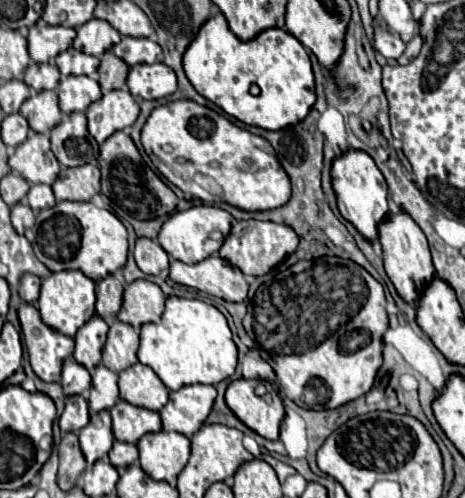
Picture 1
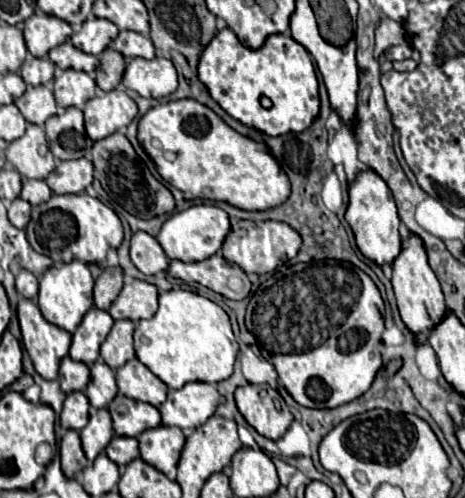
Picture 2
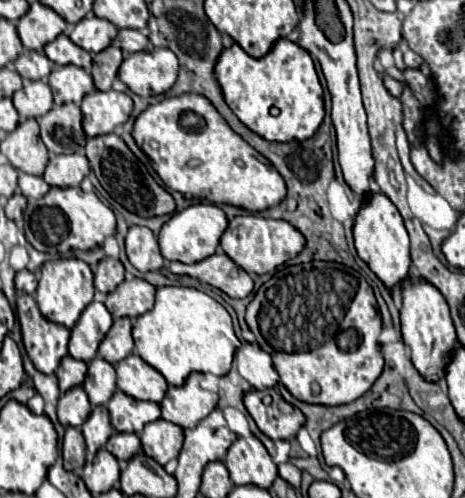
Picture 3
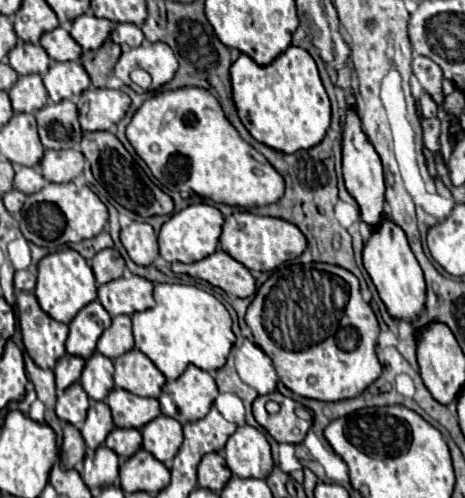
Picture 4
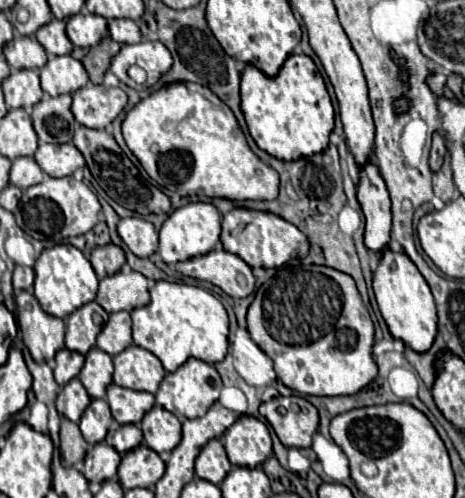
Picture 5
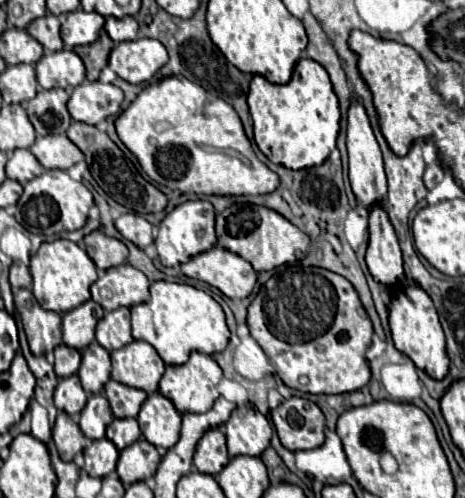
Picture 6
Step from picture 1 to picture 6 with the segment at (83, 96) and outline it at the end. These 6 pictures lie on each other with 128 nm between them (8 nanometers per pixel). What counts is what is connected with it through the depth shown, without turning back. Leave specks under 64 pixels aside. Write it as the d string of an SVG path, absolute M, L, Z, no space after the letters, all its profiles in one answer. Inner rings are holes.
M46 50L36 62L36 78L42 88L74 88L86 78L86 68L74 50Z

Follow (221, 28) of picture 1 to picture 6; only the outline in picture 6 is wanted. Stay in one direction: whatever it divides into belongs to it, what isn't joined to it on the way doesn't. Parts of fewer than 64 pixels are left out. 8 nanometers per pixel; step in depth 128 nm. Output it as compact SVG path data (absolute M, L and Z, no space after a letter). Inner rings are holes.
M302 58L288 84L272 84L254 76L248 92L248 106L254 120L254 140L266 158L290 170L320 166L336 148L340 130L340 104L332 90L328 72L314 60Z

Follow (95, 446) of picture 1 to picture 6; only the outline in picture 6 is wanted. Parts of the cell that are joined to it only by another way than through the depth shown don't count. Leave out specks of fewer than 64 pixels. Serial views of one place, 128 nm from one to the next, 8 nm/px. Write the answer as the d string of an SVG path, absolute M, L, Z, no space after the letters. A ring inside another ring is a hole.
M90 394L86 406L80 412L80 428L84 428L84 434L92 440L104 438L106 426L114 420L114 414L110 410L110 404L104 394Z

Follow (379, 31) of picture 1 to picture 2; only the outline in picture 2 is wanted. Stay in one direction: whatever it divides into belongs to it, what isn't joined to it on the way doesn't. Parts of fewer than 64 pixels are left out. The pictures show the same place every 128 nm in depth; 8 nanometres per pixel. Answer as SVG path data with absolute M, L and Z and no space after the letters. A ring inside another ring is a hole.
M408 42L404 44L398 44L398 46L392 46L386 50L386 56L390 60L406 60L406 58L412 58L412 48Z

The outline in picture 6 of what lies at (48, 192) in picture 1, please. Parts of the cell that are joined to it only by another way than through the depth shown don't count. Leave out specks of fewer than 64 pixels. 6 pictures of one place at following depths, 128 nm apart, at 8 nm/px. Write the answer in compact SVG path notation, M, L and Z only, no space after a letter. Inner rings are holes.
M18 148L8 156L8 164L6 164L8 178L26 184L28 180L40 176L40 172L44 172L44 168L28 148Z

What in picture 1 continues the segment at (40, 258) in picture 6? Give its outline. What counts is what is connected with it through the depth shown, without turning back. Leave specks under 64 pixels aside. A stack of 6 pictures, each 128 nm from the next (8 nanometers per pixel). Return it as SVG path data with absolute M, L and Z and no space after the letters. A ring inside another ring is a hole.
M80 270L52 272L46 280L42 280L40 300L38 300L38 310L42 310L44 324L48 324L50 328L56 328L66 336L74 336L76 330L94 316L94 302L96 302L94 288L96 288L94 280L90 280Z

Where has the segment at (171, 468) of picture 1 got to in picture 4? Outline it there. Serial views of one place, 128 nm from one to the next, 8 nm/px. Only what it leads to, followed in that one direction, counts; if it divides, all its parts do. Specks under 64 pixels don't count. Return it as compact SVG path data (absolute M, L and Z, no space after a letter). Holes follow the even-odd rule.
M158 416L142 428L144 448L160 462L170 462L182 444L182 426L170 416Z

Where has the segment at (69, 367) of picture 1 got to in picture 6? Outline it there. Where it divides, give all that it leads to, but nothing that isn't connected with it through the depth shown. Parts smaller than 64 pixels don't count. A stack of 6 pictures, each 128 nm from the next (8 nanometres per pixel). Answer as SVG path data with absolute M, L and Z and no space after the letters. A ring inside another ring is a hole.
M60 344L60 346L54 348L54 356L56 356L54 368L56 368L58 378L72 376L72 374L78 372L78 368L80 368L80 352L76 348Z

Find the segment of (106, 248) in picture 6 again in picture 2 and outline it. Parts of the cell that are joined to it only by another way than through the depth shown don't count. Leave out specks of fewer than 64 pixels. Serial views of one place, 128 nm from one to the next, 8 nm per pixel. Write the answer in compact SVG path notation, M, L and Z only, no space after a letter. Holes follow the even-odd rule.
M108 266L102 270L102 274L94 284L94 304L98 308L104 308L104 310L110 308L110 304L122 290L122 276L124 272L120 266L114 266L114 268Z

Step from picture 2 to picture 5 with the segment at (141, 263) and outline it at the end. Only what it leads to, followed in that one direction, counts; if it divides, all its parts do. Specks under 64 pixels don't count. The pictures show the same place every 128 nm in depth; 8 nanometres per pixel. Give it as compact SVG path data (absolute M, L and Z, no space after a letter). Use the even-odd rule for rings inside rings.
M122 218L118 222L118 234L124 244L140 258L148 258L158 250L158 232L142 218Z

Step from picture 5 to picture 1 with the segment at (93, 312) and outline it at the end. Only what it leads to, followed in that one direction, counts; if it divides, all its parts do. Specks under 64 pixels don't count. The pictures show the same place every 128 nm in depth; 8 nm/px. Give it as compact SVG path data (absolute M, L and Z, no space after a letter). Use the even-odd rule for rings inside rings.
M98 314L92 316L78 332L76 332L76 348L74 348L74 360L82 366L86 366L90 372L96 368L96 364L102 358L102 346L106 342L108 324Z

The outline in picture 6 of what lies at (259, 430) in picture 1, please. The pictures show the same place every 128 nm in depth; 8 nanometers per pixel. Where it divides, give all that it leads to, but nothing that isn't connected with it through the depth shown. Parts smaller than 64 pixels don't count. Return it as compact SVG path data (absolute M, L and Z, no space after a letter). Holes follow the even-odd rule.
M292 396L284 400L276 410L272 410L272 420L282 446L292 452L312 450L324 444L324 414L306 398Z

